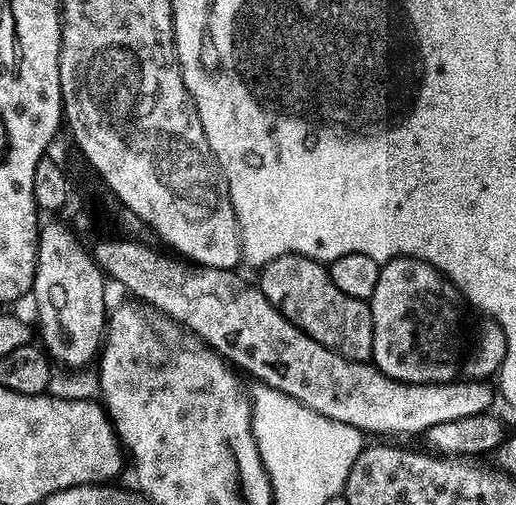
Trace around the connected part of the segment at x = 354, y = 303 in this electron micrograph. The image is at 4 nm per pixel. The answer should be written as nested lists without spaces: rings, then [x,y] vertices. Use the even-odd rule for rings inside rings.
[[[280,255],[260,268],[261,292],[307,337],[319,341],[327,349],[356,363],[368,363],[373,358],[373,318],[368,302],[359,297],[347,297],[331,281],[329,268],[316,259],[302,255]]]

